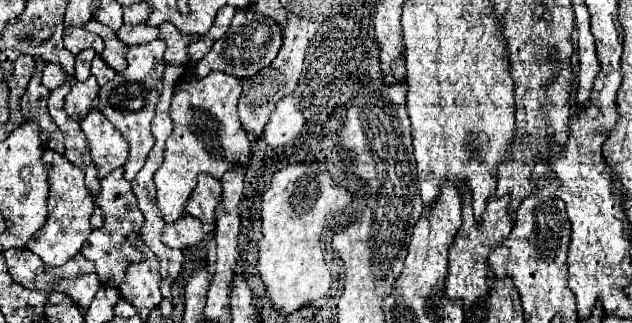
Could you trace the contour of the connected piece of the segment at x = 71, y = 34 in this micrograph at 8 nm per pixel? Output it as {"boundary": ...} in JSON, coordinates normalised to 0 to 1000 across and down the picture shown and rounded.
{"boundary":[[[104,90],[101,96],[101,146],[117,170],[123,170],[133,152],[149,152],[152,164],[161,164],[165,133],[161,133],[161,121],[155,121],[155,108],[142,102],[136,90]]]}

